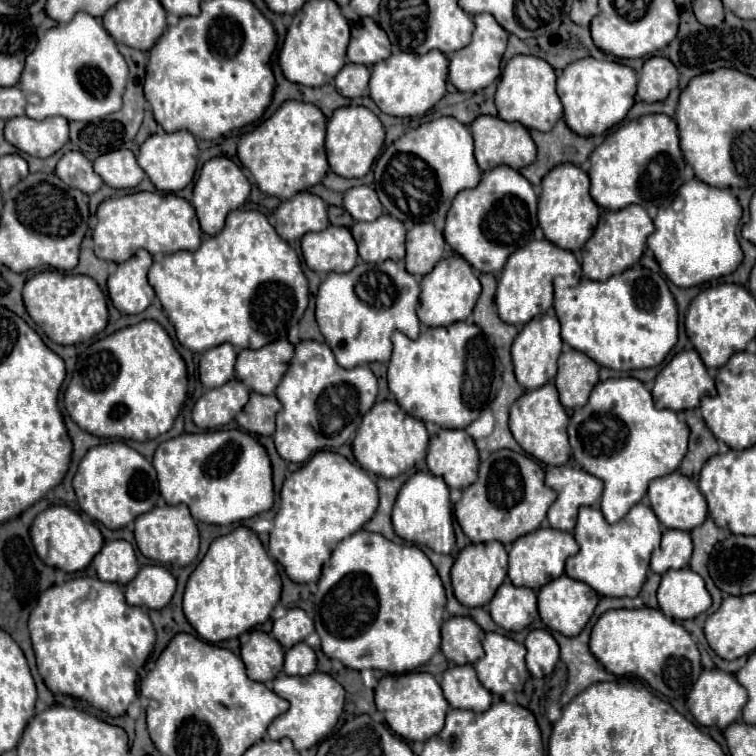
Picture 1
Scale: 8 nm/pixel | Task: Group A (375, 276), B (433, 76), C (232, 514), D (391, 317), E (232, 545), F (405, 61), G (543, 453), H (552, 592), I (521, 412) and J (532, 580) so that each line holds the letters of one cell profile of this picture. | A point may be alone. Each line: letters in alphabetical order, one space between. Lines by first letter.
A D
B F
C
E
G I
H
J

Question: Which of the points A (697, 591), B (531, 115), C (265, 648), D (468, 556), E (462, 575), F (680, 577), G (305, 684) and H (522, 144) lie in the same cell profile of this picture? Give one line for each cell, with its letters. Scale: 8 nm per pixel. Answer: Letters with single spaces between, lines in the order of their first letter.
A F
B
C
D E
G
H

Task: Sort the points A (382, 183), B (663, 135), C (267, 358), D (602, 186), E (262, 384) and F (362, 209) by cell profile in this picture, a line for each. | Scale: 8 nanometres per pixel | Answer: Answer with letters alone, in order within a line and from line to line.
A
B D
C E
F

